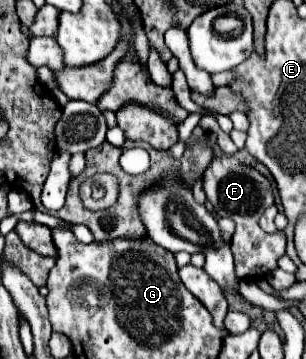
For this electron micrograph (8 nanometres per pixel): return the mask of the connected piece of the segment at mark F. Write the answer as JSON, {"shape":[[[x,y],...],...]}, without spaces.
{"shape":[[[220,156],[210,162],[204,172],[204,192],[214,204],[218,216],[230,216],[236,222],[236,232],[232,236],[232,254],[236,260],[236,276],[240,279],[265,277],[278,264],[278,258],[285,254],[286,236],[283,231],[273,234],[264,232],[258,224],[262,212],[274,204],[274,194],[270,180],[264,178],[252,166],[242,166],[234,156]]]}

